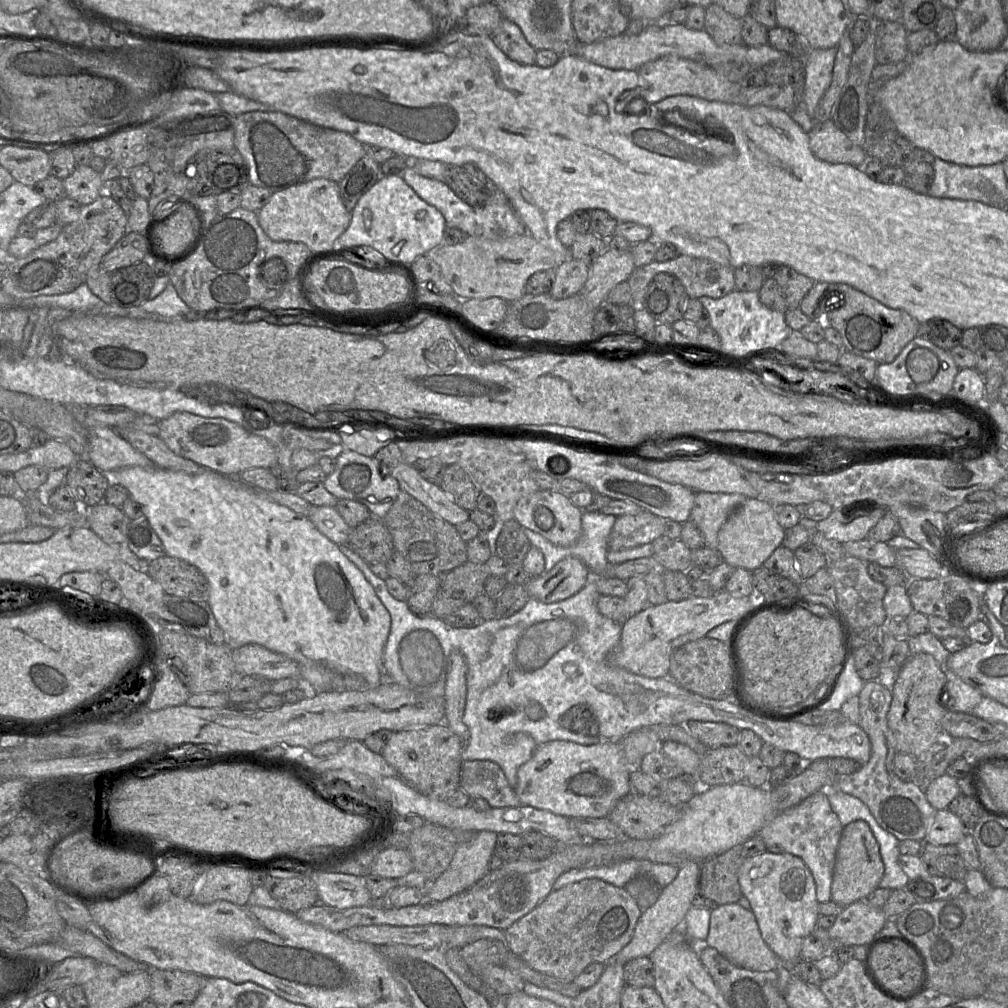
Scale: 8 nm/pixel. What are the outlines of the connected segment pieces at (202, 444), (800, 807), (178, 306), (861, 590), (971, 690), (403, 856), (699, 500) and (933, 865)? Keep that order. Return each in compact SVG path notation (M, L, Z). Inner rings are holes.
M175 412L159 420L158 436L174 454L228 477L237 478L241 472L250 468L271 468L278 462L276 449L266 438L250 433L224 418Z
M818 791L767 823L758 833L766 850L775 853L788 853L801 858L810 869L815 884L818 902L832 900L831 885L836 861L836 852L843 826L831 808L827 796Z
M168 276L156 277L149 300L139 307L148 313L156 313L165 318L183 318L191 310L178 296Z
M846 556L829 562L829 572L834 582L837 606L852 630L851 643L855 649L867 646L871 654L881 663L883 660L883 624L889 616L884 608L887 587L875 580L868 572L868 561Z
M948 674L946 690L942 693L942 704L947 710L971 713L983 697L983 693L978 688L958 676Z
M382 846L371 874L398 879L413 870L413 862L407 849Z
M696 493L690 520L702 532L705 546L717 550L720 528L746 499L746 496L737 493Z
M923 842L920 858L930 875L963 881L968 870L956 845Z

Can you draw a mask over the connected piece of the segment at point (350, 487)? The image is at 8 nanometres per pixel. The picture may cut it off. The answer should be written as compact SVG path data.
M344 449L336 458L336 468L323 482L326 490L338 500L351 500L365 505L372 517L382 520L400 493L397 480L391 475L383 475L374 457L361 455Z

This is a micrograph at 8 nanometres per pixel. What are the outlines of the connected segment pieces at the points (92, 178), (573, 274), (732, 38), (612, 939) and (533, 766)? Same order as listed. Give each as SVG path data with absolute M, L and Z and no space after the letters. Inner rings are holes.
M89 165L76 166L73 173L62 182L65 195L81 206L91 204L101 195L103 185L101 175Z
M570 258L553 270L553 284L549 295L555 299L564 299L580 293L587 280L591 263Z
M710 5L705 9L706 31L718 45L737 45L742 41L741 19L735 18L730 13L717 5Z
M587 878L551 891L532 911L504 930L505 943L533 970L573 982L588 965L605 964L618 954L632 939L641 914L624 888Z
M556 740L539 745L529 761L517 772L517 785L514 790L521 806L531 806L547 810L568 818L608 817L617 802L632 792L629 767L624 752L618 742L600 740L591 745L572 741Z

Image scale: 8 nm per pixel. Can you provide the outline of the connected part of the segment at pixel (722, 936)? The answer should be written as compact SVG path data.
M731 903L715 906L711 909L709 932L705 944L718 950L733 964L760 972L778 970L781 967L781 961L776 954L768 947L762 938L758 923L752 910L743 908L739 903Z

